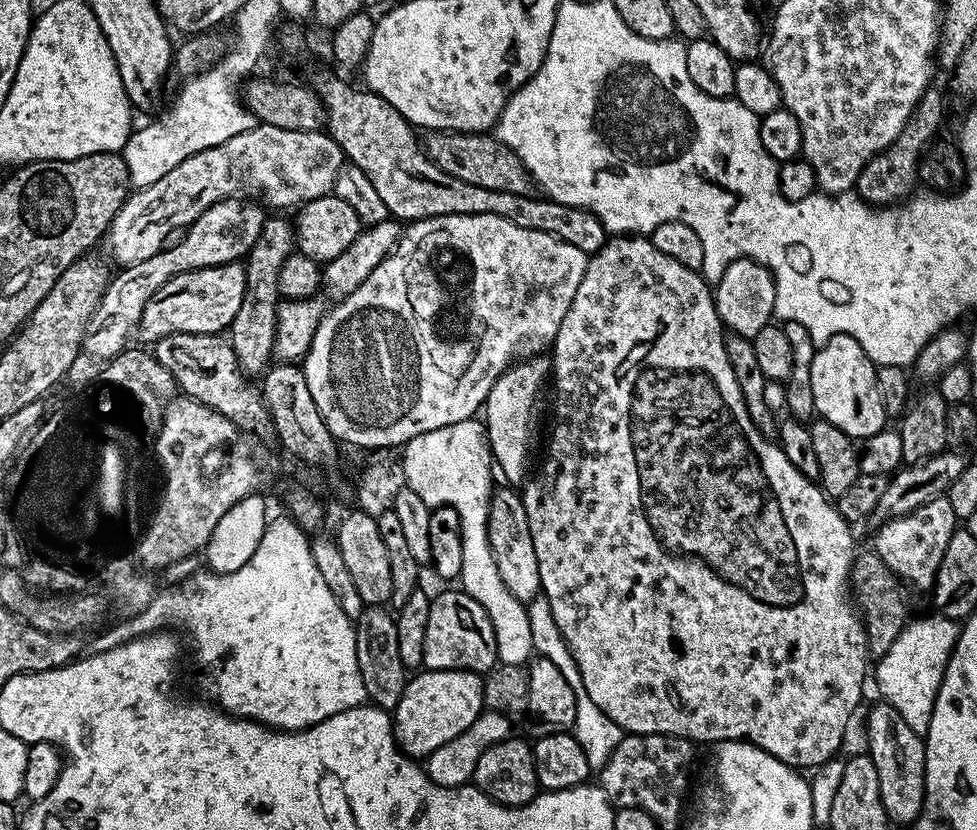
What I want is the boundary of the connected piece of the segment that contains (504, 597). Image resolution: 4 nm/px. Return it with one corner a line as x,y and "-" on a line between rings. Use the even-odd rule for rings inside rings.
472,417
420,434
403,445
400,463
405,485
414,490
422,502
426,502
430,508
450,507
458,511
459,521
462,523
462,570
458,580
459,583
464,583
461,584
462,591
470,594
470,598
474,598
474,602
478,602
478,606
486,610
490,626
494,626
498,657
531,657
535,652
536,656
545,656
547,660
554,662
554,666
558,666
558,670
562,670
562,678
570,682
574,698
578,702
578,714
574,718
572,732
582,750
586,750
589,769
604,768
618,742
624,740
624,729
606,718
606,714
602,714
602,710
598,710
598,706
590,702
590,694
586,694
586,686
582,686
582,674
578,674
578,666
554,622
548,601
537,598
526,607
525,601
514,598
514,594
510,594
510,590
502,586
498,566
494,566
494,554
490,550
488,537
489,502
494,491
494,461
487,425
481,419
-
532,644
536,647
533,652

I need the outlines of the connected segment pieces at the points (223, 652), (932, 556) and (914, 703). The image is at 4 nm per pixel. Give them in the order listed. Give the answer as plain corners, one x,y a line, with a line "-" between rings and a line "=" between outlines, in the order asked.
287,515
269,519
262,542
258,542
258,550
250,554
246,566
233,572
199,570
180,584
165,587
155,593
146,610
94,637
91,651
105,652
137,636
172,626
168,624
184,624
192,635
196,660
204,671
208,692
213,696
209,697
230,716
256,720
281,732
299,732
334,714
342,714
342,710
361,707
368,695
358,670
356,629
353,621
342,614
342,606
334,602
330,586
326,586
322,574
318,574
318,566
314,566
312,545
304,539
304,529
297,528
=
947,495
934,498
918,510
905,516
895,516
892,520
883,521
876,532
874,550
890,566
890,570
900,581
906,582
909,589
917,588
924,594
931,593
932,584
936,581
938,566
942,562
942,554
946,554
946,546
956,533
958,521
951,508
=
939,614
931,615
924,616
921,620
909,619
902,634
894,638
894,646
890,646
890,650
879,656
874,664
876,688
884,695
881,697
892,702
908,700
908,725
910,730
921,734
927,733
930,726
930,714
934,710
944,671
958,642
961,629
961,625
955,620
947,620
945,616

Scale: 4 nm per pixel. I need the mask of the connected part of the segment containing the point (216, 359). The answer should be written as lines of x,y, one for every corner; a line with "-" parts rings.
185,332
166,334
161,340
155,341
154,355
158,362
162,362
162,366
166,366
166,370
170,370
170,374
176,379
177,389
183,395
213,408
225,419
234,422
234,426
249,437
261,436
270,441
273,439
272,415
264,405
263,391
257,385
255,388
248,384
249,377
242,371
231,343
223,335

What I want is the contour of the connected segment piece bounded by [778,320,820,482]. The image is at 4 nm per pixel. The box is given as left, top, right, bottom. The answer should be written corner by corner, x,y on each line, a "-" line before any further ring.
786,320
783,321
782,327
786,334
786,339
790,342
790,346
794,346
794,370
784,384
784,393
786,394
784,406
789,413
792,411
792,416
796,420
781,419
779,421
778,443
789,462
805,478
816,482
820,479
820,471
818,470
818,457
814,451
814,441
810,439
809,425
807,423
803,424
800,420
805,420
805,422
811,421
816,412
816,407
814,406
814,386
810,386
810,366
814,362
814,354
818,346
812,341
810,330
806,330
806,326
802,326
802,322

